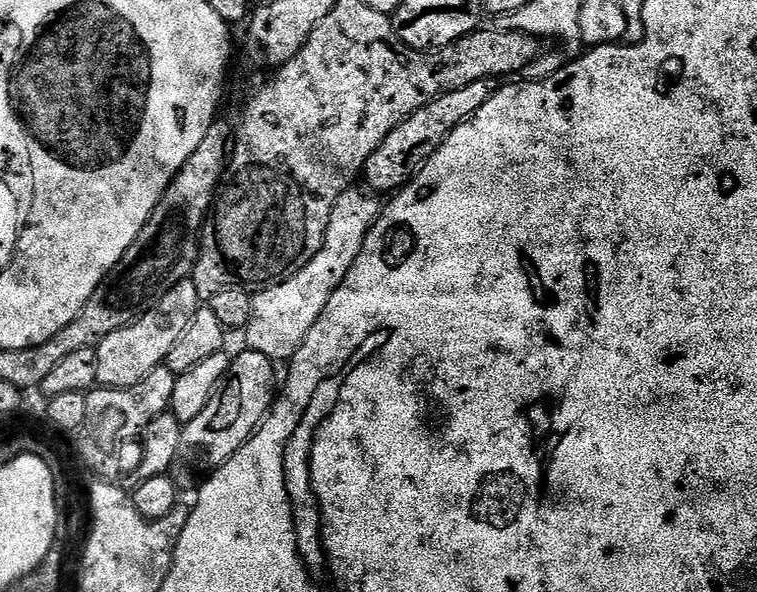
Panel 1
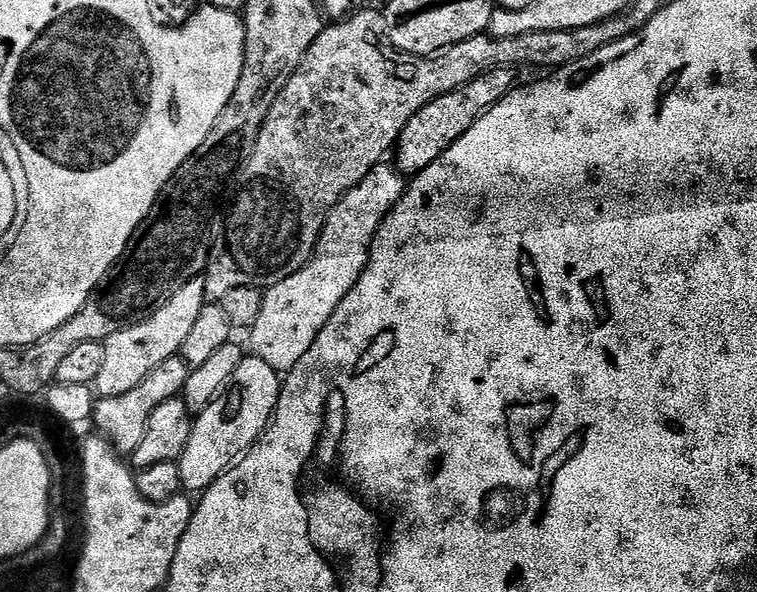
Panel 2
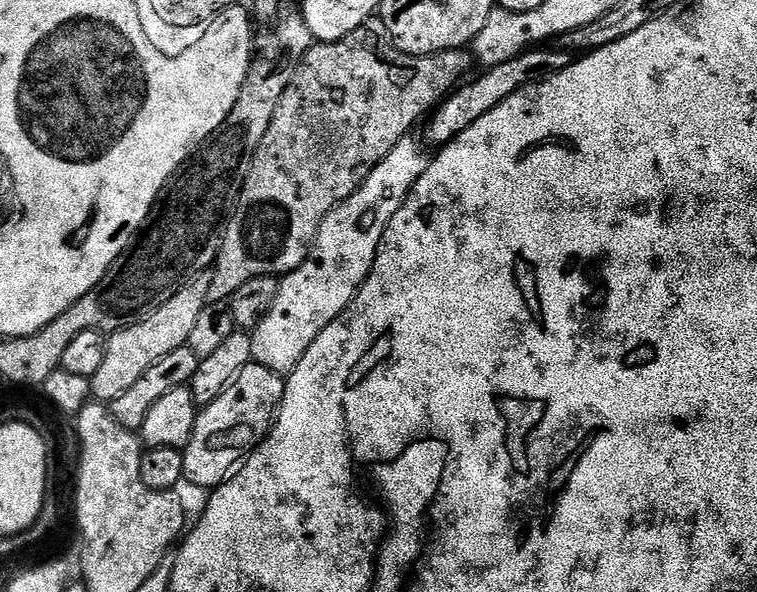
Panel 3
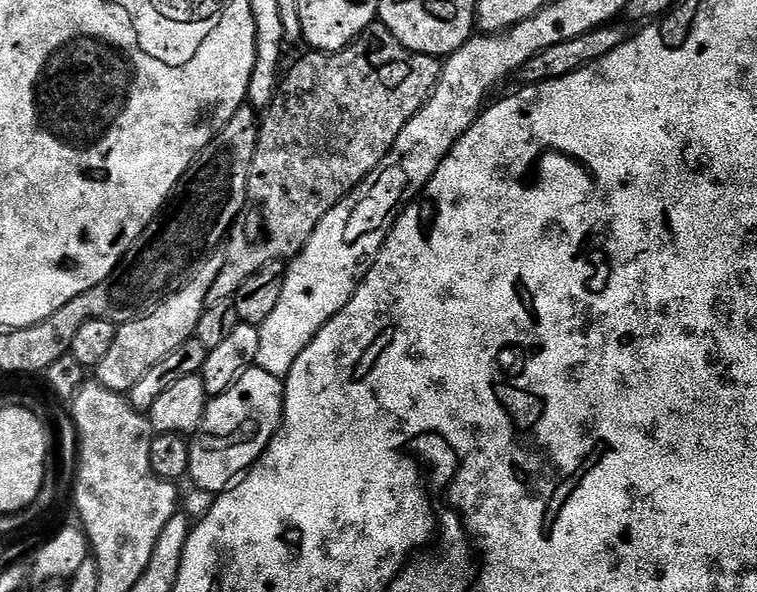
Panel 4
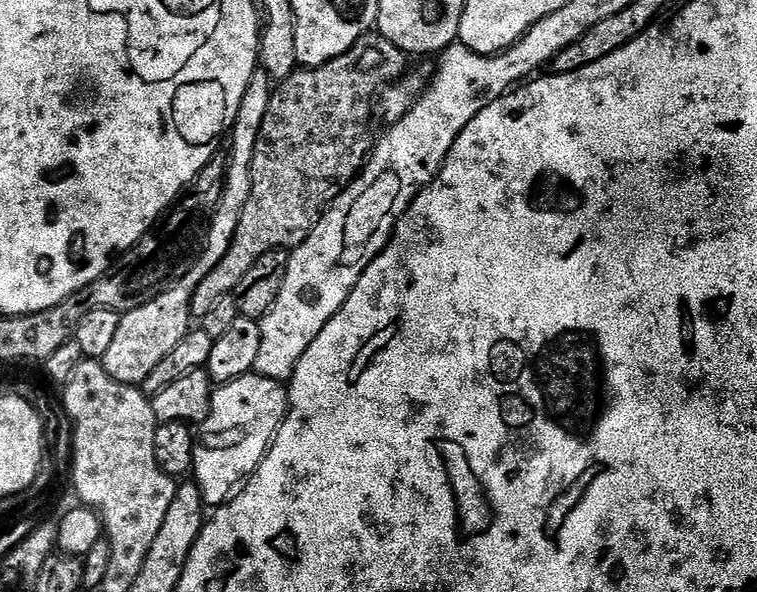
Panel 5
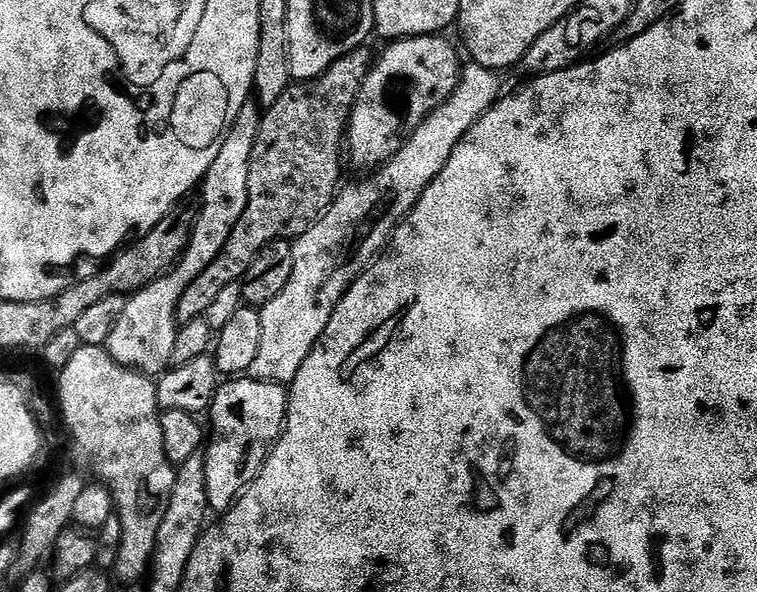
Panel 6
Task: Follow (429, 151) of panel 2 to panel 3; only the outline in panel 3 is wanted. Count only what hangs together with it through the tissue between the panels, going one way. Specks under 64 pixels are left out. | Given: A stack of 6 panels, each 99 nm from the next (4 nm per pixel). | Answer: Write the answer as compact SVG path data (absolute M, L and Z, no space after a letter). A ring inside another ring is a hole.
M536 46L531 50L523 52L521 56L516 56L510 62L502 62L493 68L484 68L477 80L469 79L463 86L457 87L444 97L442 103L427 117L429 145L443 146L449 144L462 130L470 130L482 114L490 114L494 106L506 102L510 94L514 94L518 89L525 88L531 84L542 82L570 66L574 59L573 53L564 51L559 46Z

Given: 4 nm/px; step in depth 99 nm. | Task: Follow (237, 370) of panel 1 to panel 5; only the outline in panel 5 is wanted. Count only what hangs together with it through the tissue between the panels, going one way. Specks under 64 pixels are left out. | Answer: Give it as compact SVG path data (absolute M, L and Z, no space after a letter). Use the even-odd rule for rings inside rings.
M249 374L213 391L210 414L198 428L191 470L209 509L227 502L256 471L287 415L288 389L279 380Z

